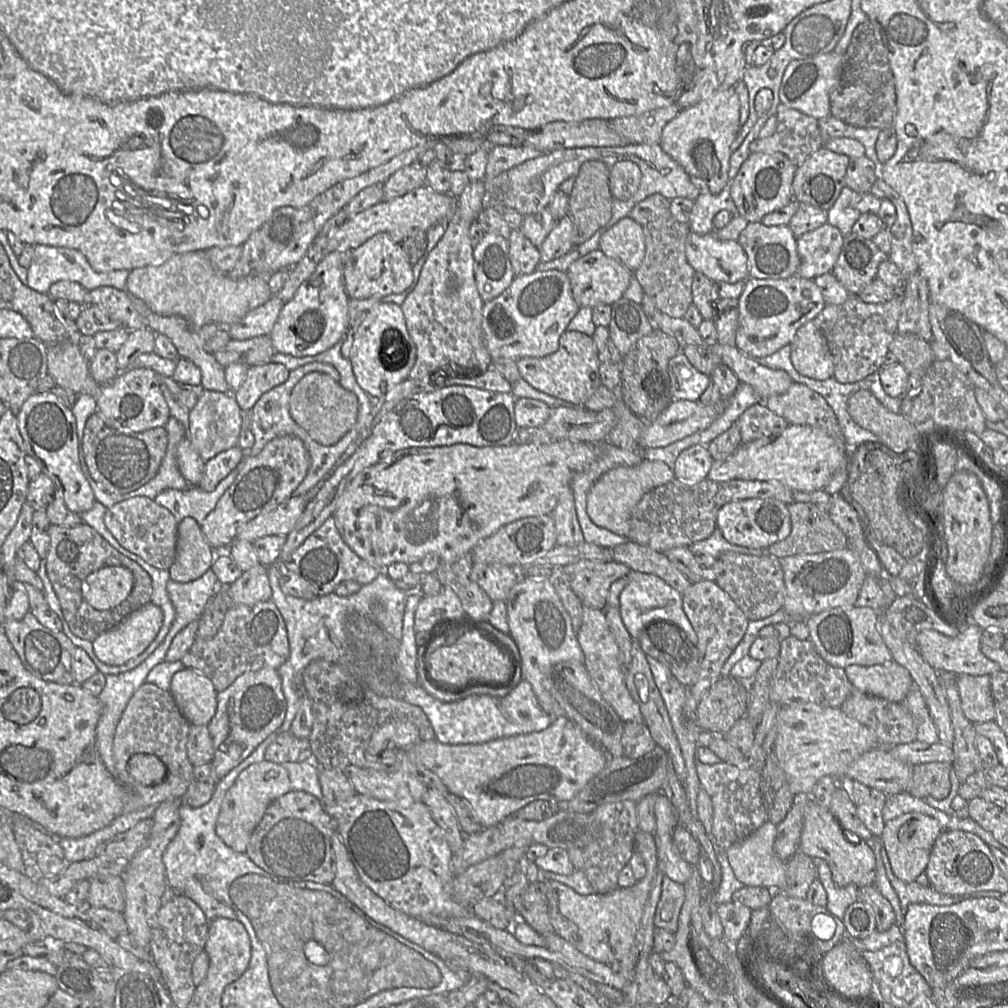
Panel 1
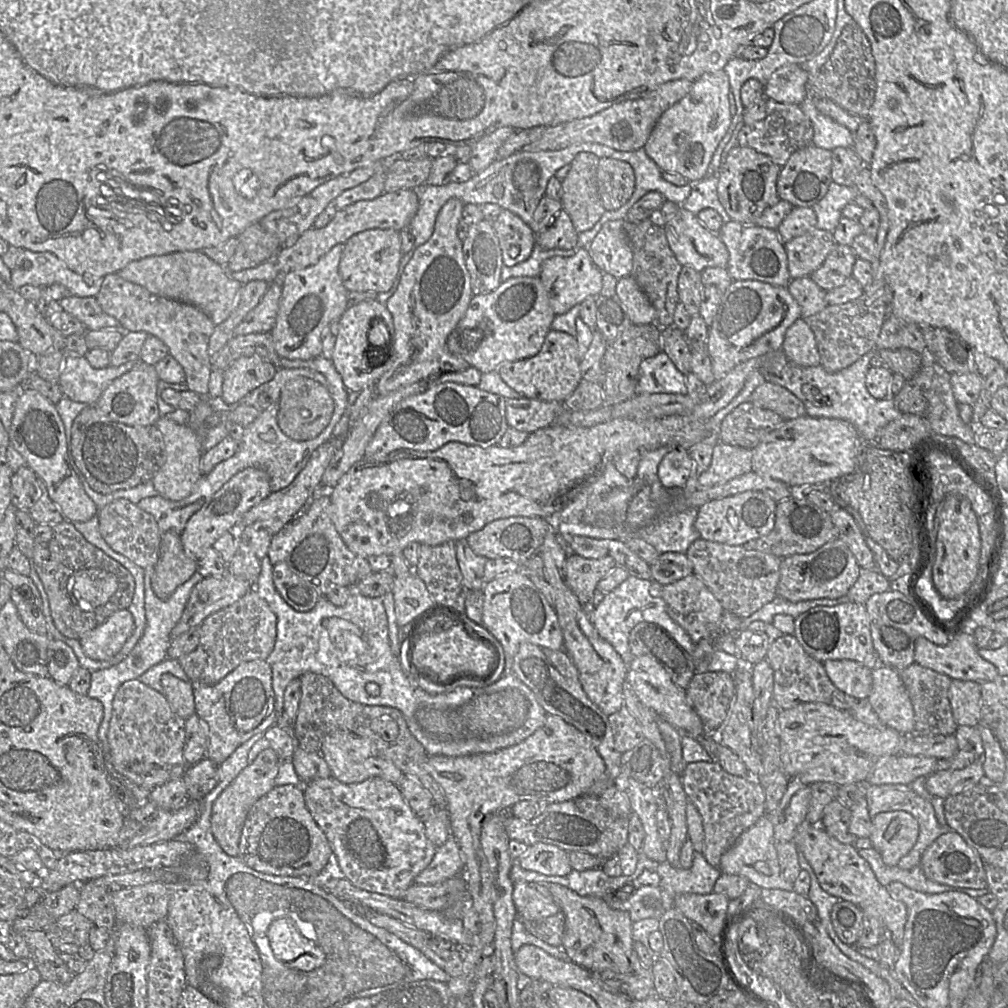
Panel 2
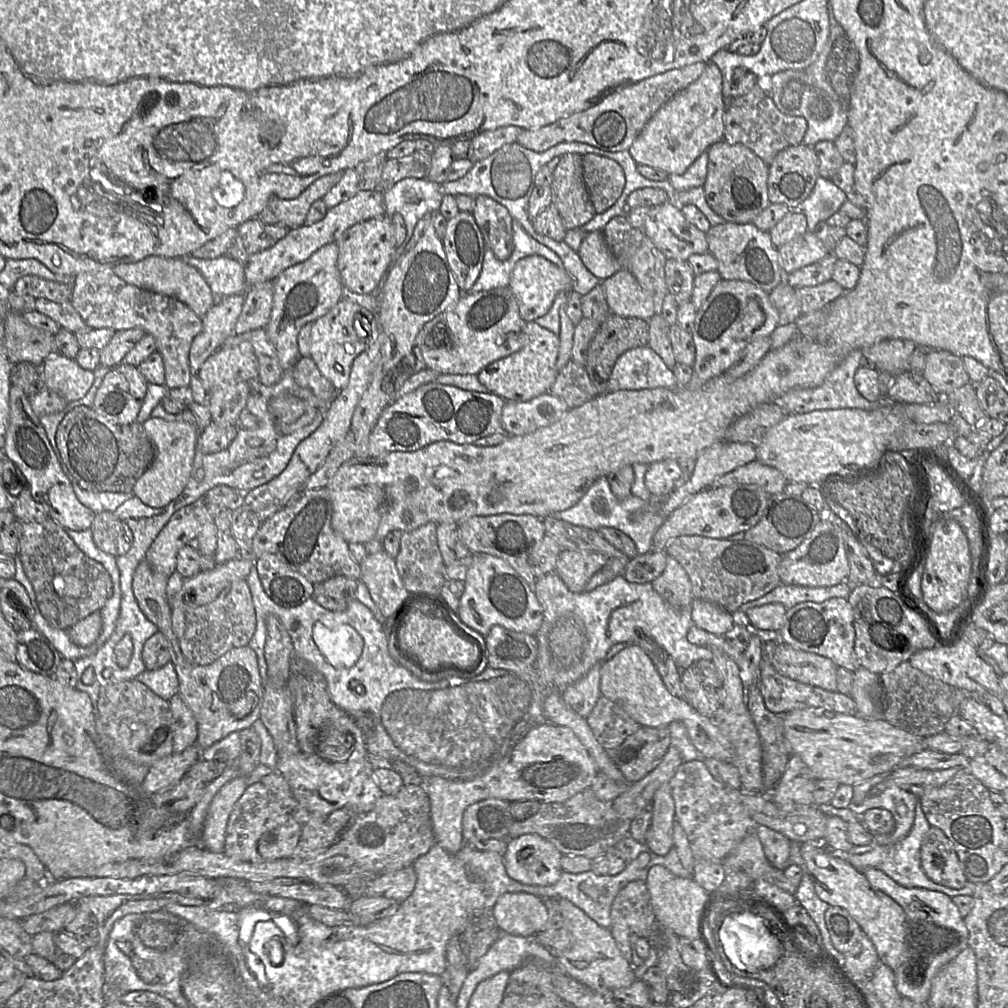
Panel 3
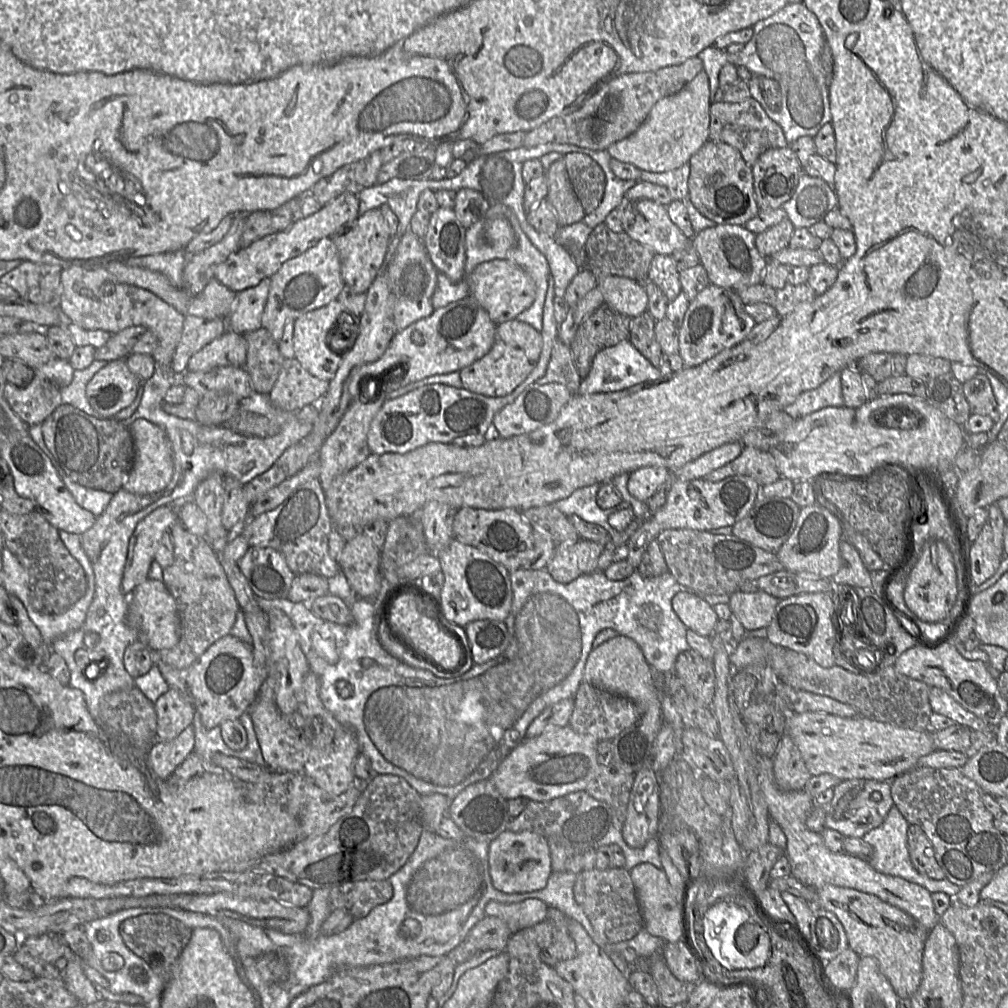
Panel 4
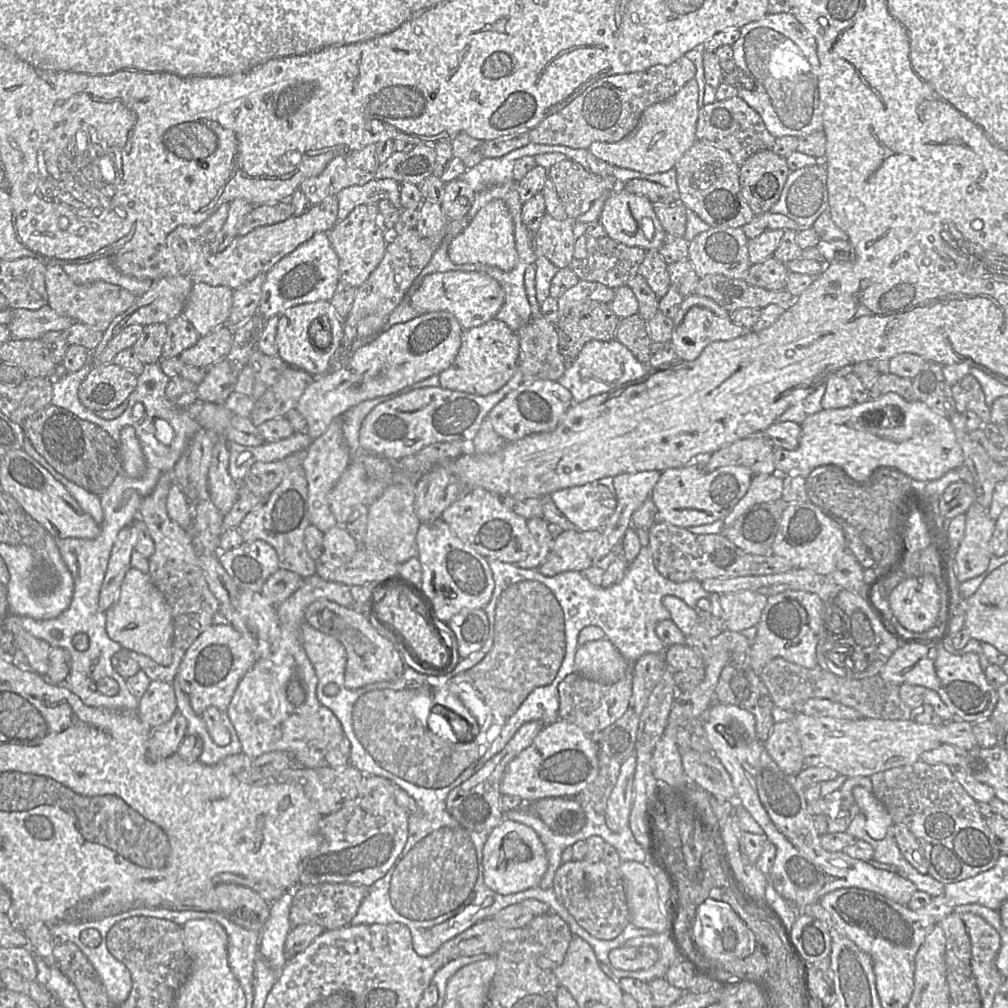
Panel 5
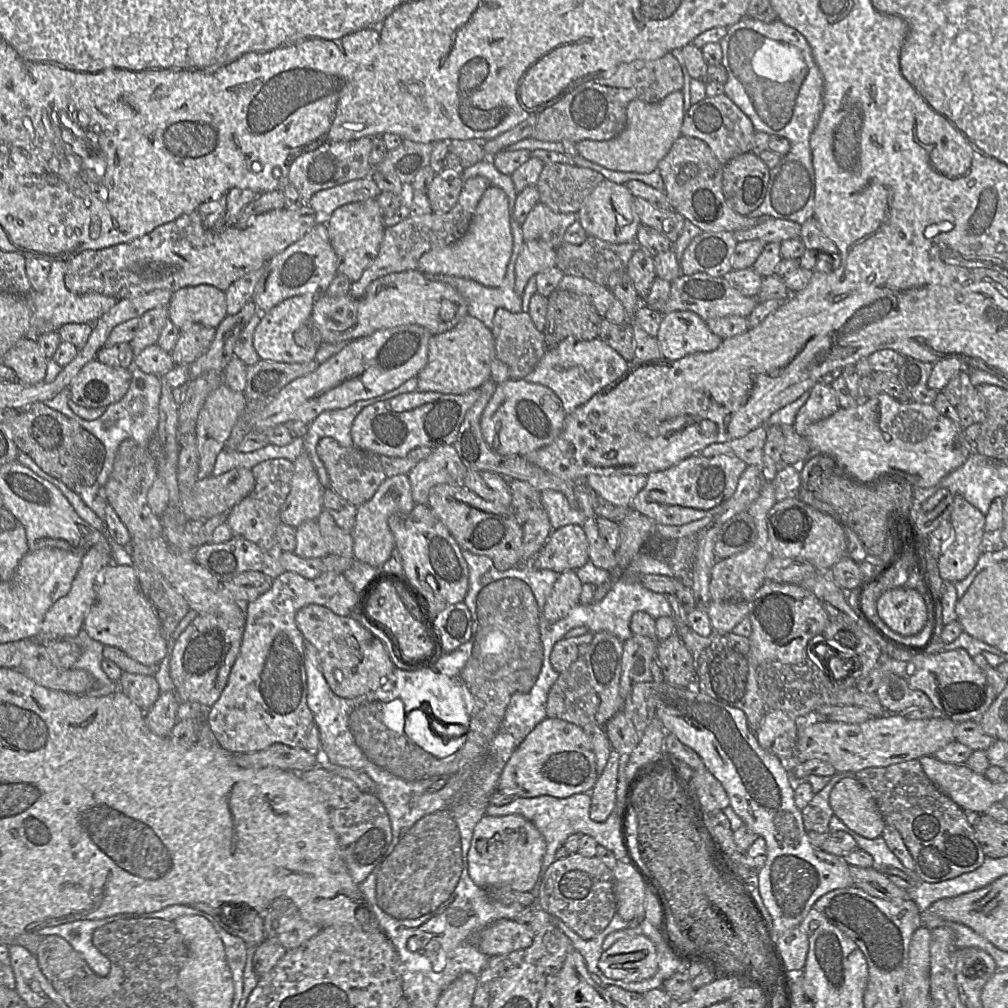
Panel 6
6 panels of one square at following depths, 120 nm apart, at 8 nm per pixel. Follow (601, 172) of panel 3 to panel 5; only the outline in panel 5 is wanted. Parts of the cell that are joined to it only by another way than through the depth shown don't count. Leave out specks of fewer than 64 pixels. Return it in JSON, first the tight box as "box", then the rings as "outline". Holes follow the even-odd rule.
{"box":[547,158,619,218],"outline":[[[570,158],[554,164],[547,171],[547,178],[554,184],[566,214],[571,218],[586,213],[602,194],[619,186],[613,176],[590,173]]]}

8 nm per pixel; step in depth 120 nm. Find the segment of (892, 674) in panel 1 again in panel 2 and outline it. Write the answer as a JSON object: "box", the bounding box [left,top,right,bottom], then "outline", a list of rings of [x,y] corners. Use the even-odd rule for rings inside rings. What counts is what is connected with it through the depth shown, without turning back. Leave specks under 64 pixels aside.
{"box":[825,660,872,699],"outline":[[[826,660],[825,671],[832,683],[844,693],[867,699],[872,688],[872,669],[853,660]]]}

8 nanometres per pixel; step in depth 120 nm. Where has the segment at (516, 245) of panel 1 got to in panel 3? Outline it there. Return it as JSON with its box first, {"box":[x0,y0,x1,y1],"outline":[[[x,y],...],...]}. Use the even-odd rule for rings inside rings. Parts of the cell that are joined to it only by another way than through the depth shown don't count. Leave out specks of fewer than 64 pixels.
{"box":[472,195,514,261],"outline":[[[479,195],[474,198],[474,202],[472,215],[480,228],[486,246],[492,249],[494,255],[499,260],[505,261],[509,259],[514,249],[512,230],[513,218],[511,214],[502,204],[488,196]]]}

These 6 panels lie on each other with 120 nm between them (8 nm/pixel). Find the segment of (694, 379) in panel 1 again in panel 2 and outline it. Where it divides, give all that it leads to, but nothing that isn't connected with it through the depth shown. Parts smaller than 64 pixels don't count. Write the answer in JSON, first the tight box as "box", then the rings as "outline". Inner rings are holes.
{"box":[638,353,687,394],"outline":[[[664,353],[644,359],[639,366],[638,394],[687,394],[685,375],[682,374],[670,358]]]}

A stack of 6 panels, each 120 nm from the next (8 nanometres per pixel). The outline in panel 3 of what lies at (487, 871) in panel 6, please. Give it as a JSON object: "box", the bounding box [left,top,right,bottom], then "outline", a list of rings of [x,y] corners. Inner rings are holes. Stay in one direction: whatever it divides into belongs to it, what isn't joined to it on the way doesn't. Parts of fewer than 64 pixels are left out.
{"box":[502,834,562,886],"outline":[[[536,834],[507,839],[507,849],[502,855],[510,878],[541,886],[555,884],[560,879],[562,856],[552,843]]]}

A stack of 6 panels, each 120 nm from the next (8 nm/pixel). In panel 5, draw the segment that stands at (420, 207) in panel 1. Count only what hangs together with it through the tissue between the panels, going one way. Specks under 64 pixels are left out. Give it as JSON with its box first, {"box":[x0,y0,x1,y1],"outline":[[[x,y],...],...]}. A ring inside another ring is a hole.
{"box":[112,196,338,290],"outline":[[[330,196],[320,204],[313,205],[303,215],[293,215],[283,222],[261,226],[247,235],[237,236],[221,252],[211,251],[210,242],[199,237],[197,227],[179,226],[159,245],[117,253],[112,257],[112,263],[120,273],[140,280],[158,281],[165,277],[184,276],[193,283],[226,286],[236,290],[257,275],[269,272],[282,258],[310,240],[315,234],[329,232],[338,222],[337,214],[337,198]]]}

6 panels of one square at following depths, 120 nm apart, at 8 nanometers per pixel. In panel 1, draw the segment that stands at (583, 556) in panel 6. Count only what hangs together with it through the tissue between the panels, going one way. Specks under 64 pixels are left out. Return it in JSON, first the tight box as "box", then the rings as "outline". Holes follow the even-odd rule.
{"box":[564,560,631,610],"outline":[[[580,560],[564,566],[564,581],[583,606],[603,610],[611,584],[631,571],[628,566],[611,562]]]}

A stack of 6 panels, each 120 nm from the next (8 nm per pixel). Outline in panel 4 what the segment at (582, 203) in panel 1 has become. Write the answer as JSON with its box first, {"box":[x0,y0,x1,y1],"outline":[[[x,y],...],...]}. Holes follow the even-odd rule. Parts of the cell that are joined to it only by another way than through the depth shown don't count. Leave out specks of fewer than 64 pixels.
{"box":[545,158,586,227],"outline":[[[563,158],[552,163],[549,169],[547,169],[545,175],[547,178],[548,186],[548,193],[546,199],[553,206],[557,222],[560,227],[564,227],[582,221],[586,214],[581,202],[579,201],[578,197],[576,196],[573,190],[567,173],[566,164]]]}

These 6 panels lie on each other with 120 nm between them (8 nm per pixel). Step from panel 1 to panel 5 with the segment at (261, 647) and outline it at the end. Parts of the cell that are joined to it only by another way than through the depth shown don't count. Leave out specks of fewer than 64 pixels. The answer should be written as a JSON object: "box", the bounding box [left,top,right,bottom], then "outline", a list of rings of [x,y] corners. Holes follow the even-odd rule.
{"box":[128,473,220,683],"outline":[[[164,473],[153,492],[145,497],[138,509],[141,521],[154,542],[155,551],[148,558],[146,573],[155,587],[162,593],[168,603],[173,619],[174,633],[171,650],[171,662],[160,665],[150,657],[135,652],[128,653],[152,681],[171,683],[175,679],[181,661],[196,638],[213,625],[213,619],[219,611],[220,602],[212,593],[200,566],[197,551],[189,530],[182,529],[167,513],[167,496],[172,485],[172,475]]]}

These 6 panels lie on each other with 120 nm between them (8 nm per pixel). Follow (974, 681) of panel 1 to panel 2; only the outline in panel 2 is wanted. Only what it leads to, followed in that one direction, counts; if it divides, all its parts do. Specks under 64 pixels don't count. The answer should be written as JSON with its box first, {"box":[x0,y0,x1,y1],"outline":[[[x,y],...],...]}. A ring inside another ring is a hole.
{"box":[948,679,981,726],"outline":[[[953,679],[948,697],[958,725],[978,726],[981,723],[981,684]]]}

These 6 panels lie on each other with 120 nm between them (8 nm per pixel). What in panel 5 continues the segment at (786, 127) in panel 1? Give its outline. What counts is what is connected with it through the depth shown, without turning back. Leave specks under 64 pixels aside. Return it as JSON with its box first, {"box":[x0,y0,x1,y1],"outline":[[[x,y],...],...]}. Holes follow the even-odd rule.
{"box":[696,97,776,166],"outline":[[[739,97],[702,105],[696,124],[696,138],[726,150],[739,166],[755,153],[771,150],[776,140],[765,127],[761,116]]]}

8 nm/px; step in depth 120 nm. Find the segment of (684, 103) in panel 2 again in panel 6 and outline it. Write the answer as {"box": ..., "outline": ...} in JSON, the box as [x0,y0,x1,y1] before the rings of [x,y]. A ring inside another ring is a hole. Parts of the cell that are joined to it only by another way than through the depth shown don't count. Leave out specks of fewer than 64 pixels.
{"box":[576,90,685,173],"outline":[[[681,90],[675,91],[673,93],[670,93],[665,98],[658,102],[645,102],[641,100],[633,100],[631,101],[626,108],[626,126],[623,129],[623,131],[615,136],[614,138],[611,138],[609,140],[582,140],[578,143],[576,143],[576,149],[579,152],[579,155],[584,157],[585,159],[592,161],[598,165],[601,165],[607,169],[613,170],[613,171],[621,171],[621,172],[635,172],[635,173],[650,173],[655,170],[657,170],[659,162],[667,155],[669,152],[671,146],[673,143],[682,135],[681,133],[681,126],[683,123],[683,118],[685,115],[685,108],[684,108],[684,95],[681,92]]]}

